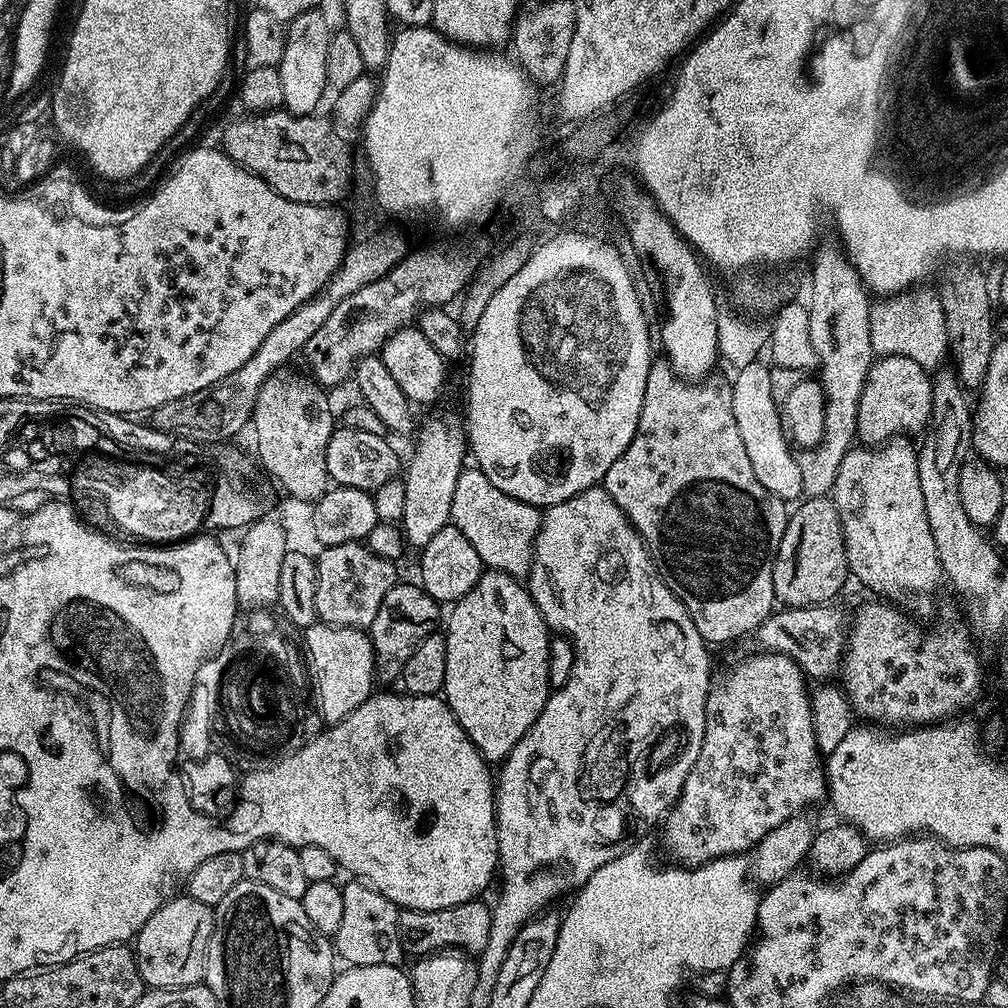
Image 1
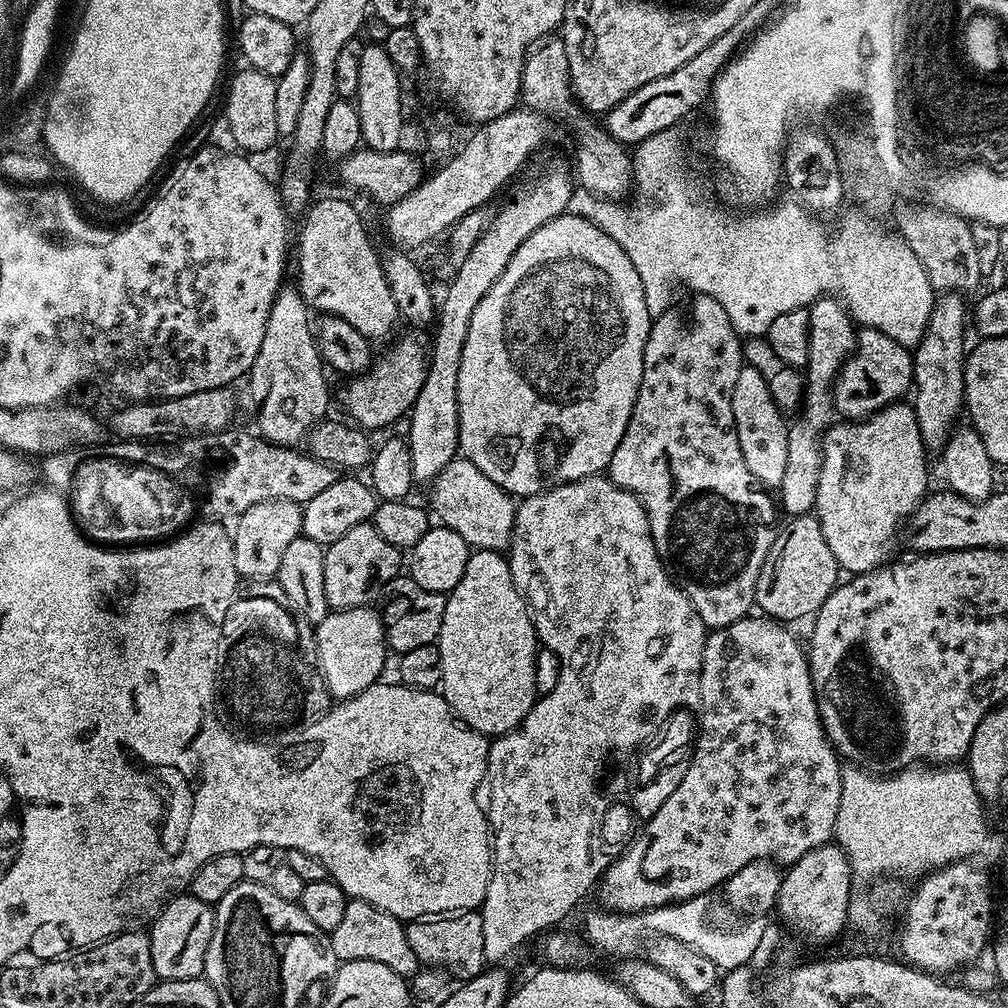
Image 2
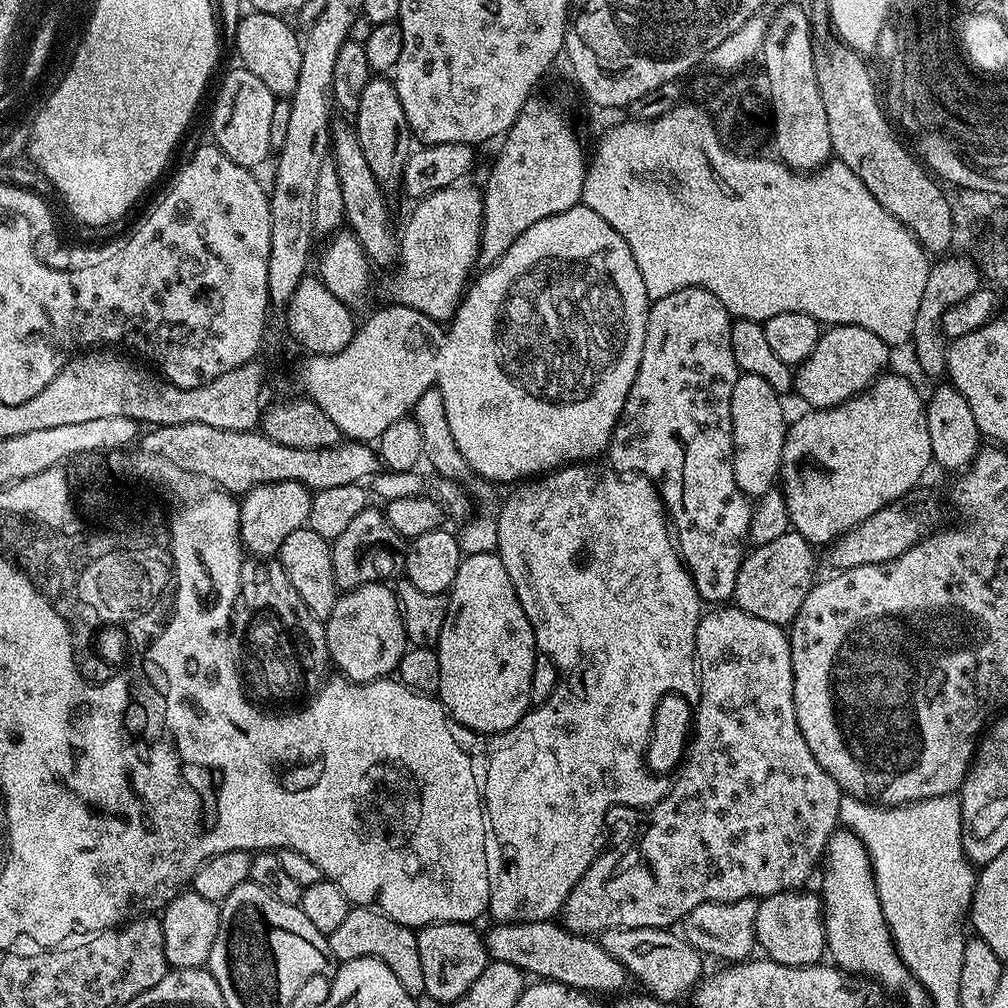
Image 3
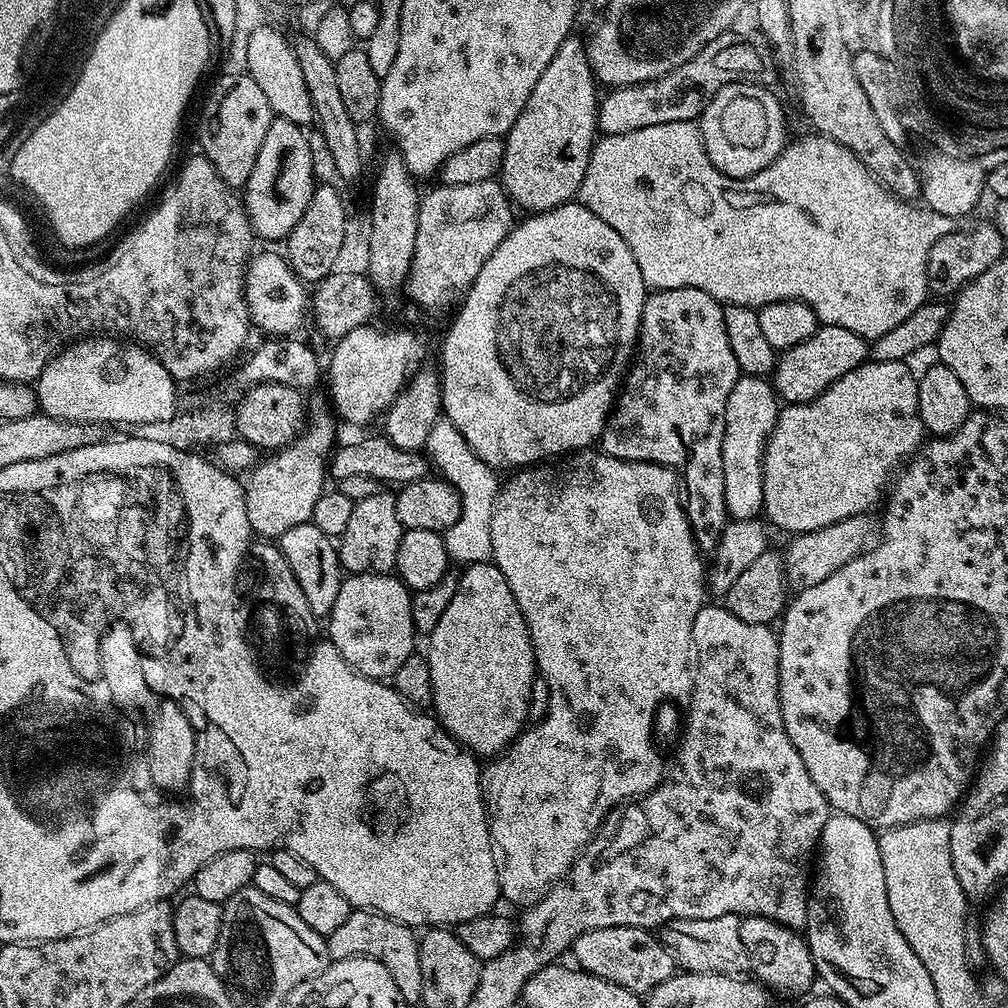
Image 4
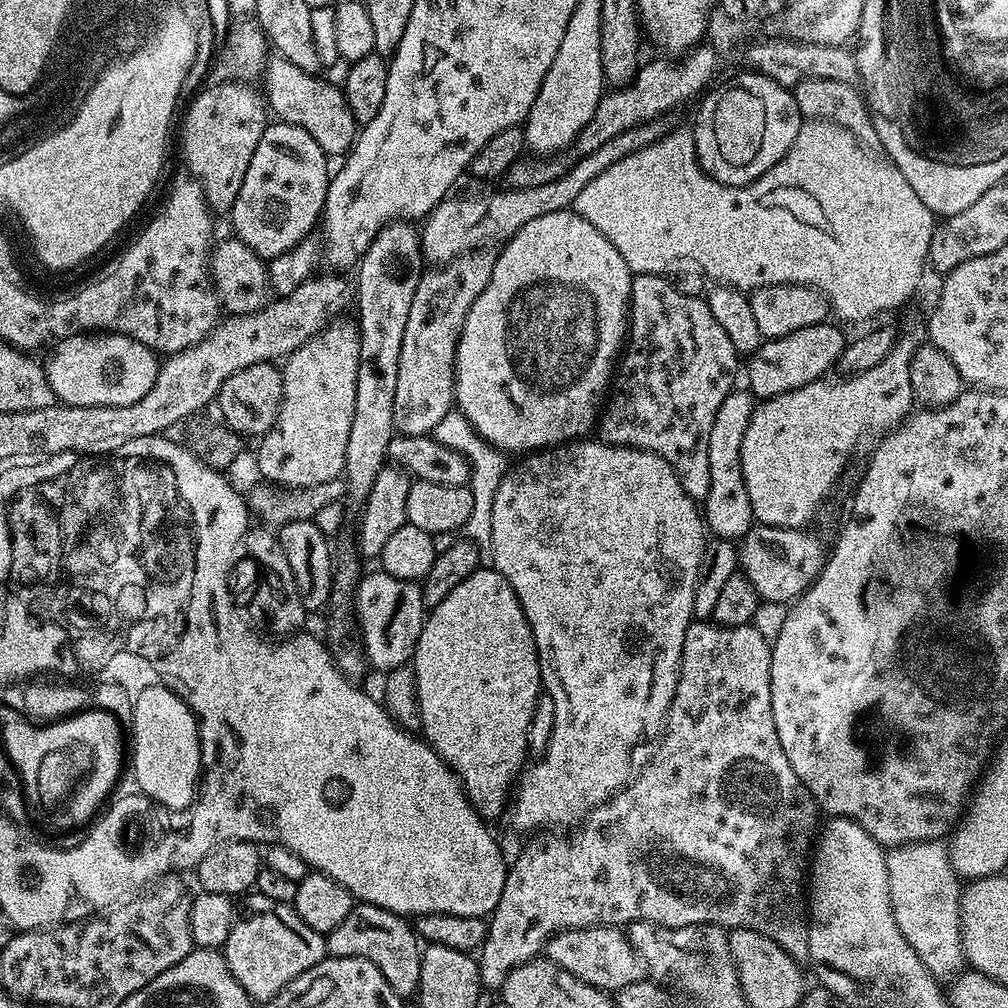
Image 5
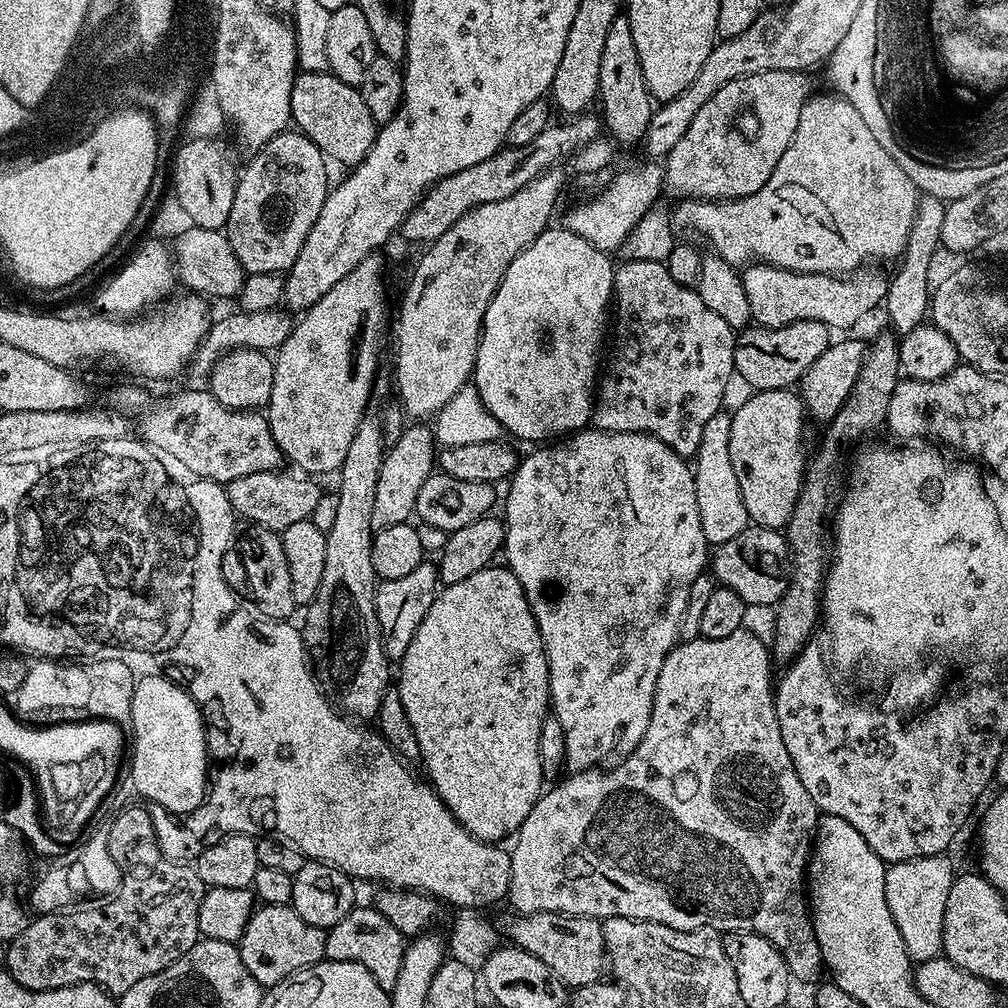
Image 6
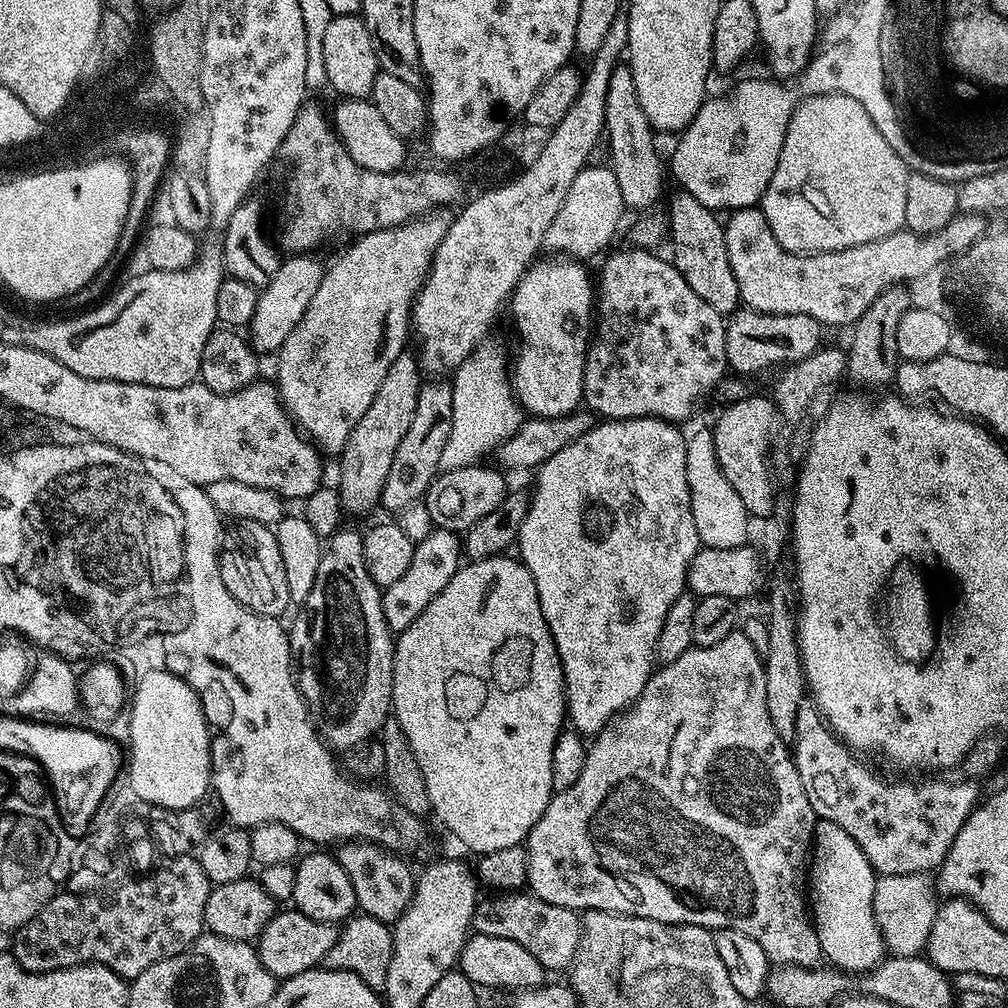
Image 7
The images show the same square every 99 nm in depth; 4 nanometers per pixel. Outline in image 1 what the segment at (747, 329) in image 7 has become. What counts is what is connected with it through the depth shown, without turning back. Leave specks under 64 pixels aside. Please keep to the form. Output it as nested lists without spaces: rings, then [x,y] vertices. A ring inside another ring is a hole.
[[[882,356],[873,359],[870,370],[866,374],[866,386],[862,388],[862,398],[858,404],[858,426],[856,427],[856,434],[859,443],[864,446],[883,446],[893,438],[898,438],[907,434],[908,432],[917,432],[917,434],[923,433],[928,426],[928,419],[932,413],[932,376],[929,369],[918,366],[918,362],[914,362],[910,358],[902,358],[901,356]]]

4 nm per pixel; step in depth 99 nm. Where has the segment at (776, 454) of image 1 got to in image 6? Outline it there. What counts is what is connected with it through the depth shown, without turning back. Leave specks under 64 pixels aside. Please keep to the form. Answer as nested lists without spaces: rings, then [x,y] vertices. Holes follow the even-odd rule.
[[[721,410],[718,414],[714,414],[714,418],[710,418],[710,422],[706,422],[706,426],[702,430],[702,442],[698,442],[698,450],[694,457],[692,477],[694,478],[694,490],[698,502],[698,518],[702,522],[702,534],[712,546],[728,544],[730,538],[742,534],[742,530],[749,527],[750,524],[746,514],[746,502],[742,502],[742,490],[738,490],[738,477],[734,475],[734,466],[730,466],[731,421],[732,417],[727,411]]]

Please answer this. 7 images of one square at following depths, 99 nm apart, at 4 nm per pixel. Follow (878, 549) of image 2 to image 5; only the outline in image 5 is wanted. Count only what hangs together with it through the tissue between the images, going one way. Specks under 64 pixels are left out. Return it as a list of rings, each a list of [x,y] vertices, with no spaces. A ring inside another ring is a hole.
[[[922,315],[912,316],[904,324],[904,329],[899,329],[896,337],[896,345],[890,350],[890,354],[886,354],[886,358],[882,358],[882,362],[878,362],[878,366],[874,366],[874,370],[866,370],[860,372],[857,376],[845,375],[844,380],[836,380],[833,384],[827,384],[827,379],[821,378],[810,382],[801,388],[790,390],[786,394],[778,394],[769,400],[761,400],[753,407],[752,417],[750,418],[750,426],[746,426],[746,434],[742,434],[742,478],[746,482],[746,494],[750,494],[750,506],[752,507],[752,518],[757,525],[765,528],[798,528],[803,529],[804,524],[820,507],[824,504],[824,499],[831,494],[836,488],[836,483],[840,480],[840,475],[844,472],[844,467],[852,460],[852,455],[859,448],[867,449],[873,442],[879,442],[888,435],[889,432],[899,428],[905,420],[908,419],[914,408],[914,397],[912,387],[910,386],[910,362],[914,358],[914,354],[919,348],[925,347],[928,340],[928,321]]]

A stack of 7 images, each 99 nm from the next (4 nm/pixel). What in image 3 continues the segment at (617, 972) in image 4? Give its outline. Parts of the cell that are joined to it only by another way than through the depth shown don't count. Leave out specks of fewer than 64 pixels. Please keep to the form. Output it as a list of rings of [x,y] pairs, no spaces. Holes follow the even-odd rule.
[[[609,928],[603,933],[604,949],[627,970],[633,981],[641,980],[651,995],[660,1000],[679,1002],[695,989],[705,975],[705,957],[691,948],[683,935],[667,928]]]

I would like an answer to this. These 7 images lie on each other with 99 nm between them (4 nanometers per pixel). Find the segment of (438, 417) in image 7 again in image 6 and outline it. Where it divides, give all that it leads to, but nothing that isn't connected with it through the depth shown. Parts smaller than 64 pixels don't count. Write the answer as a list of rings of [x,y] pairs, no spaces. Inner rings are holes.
[[[424,422],[413,424],[416,424],[413,428],[412,425],[405,427],[404,433],[385,451],[378,474],[378,490],[374,494],[373,529],[409,523],[416,510],[418,490],[422,490],[426,478],[434,474],[434,465],[438,460],[438,445],[434,439],[433,429],[429,425],[427,428],[424,425],[427,423]]]

